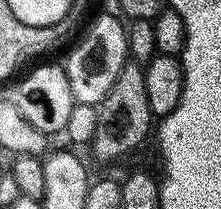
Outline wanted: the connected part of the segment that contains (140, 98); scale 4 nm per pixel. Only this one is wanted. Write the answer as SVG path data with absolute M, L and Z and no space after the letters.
M130 60L125 63L125 67L115 76L115 84L111 84L111 92L103 96L103 100L96 105L97 124L95 126L95 136L91 143L91 151L101 162L117 162L120 158L128 156L132 150L137 150L145 142L145 137L150 137L155 126L155 119L151 112L151 104L147 104L147 86L145 84L145 71L137 62Z

